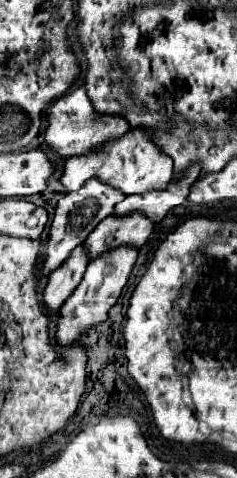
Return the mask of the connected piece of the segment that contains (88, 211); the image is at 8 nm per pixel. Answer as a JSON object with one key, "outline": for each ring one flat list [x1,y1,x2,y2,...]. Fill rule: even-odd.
{"outline":[[89,178,79,190,65,194,59,200,57,208,55,208,55,218,51,222,51,234,49,234,49,240,47,240,47,250,45,250,45,258,41,262,41,270,43,272,55,270,73,252,75,246,79,246,81,242,85,242,87,234,91,234,91,230,103,218,107,218,113,212,115,204,121,202,123,198,125,198,125,194,121,190,113,188,107,182,101,182,99,178]]}

